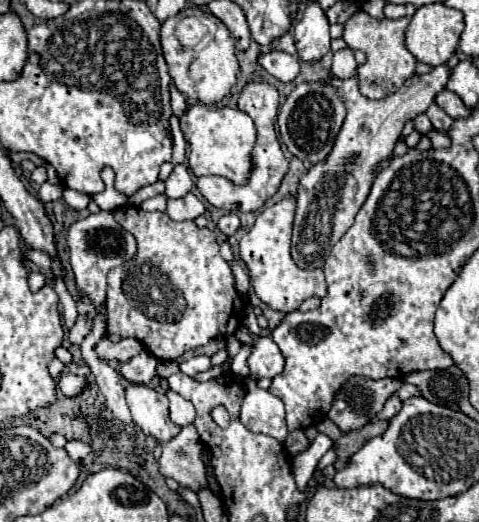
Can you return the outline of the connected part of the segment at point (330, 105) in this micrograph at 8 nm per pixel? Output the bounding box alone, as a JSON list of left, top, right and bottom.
[277,83,345,165]

